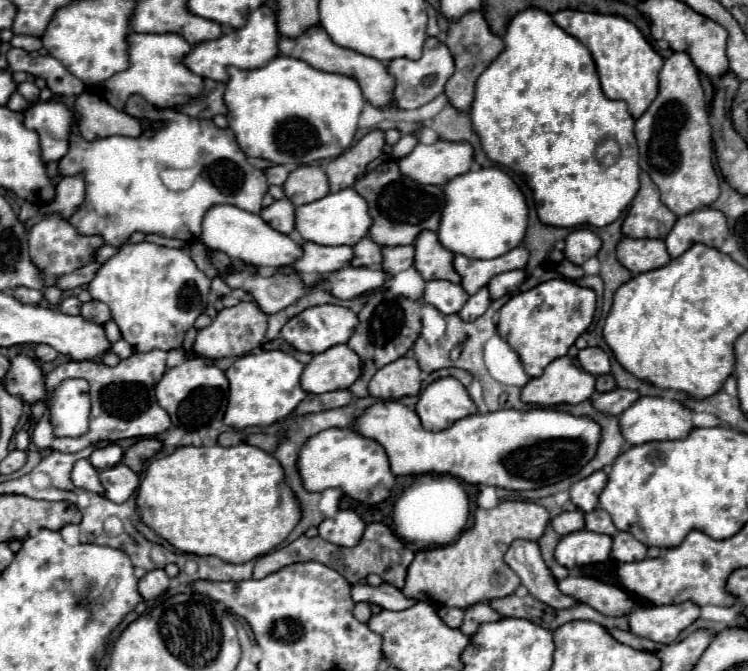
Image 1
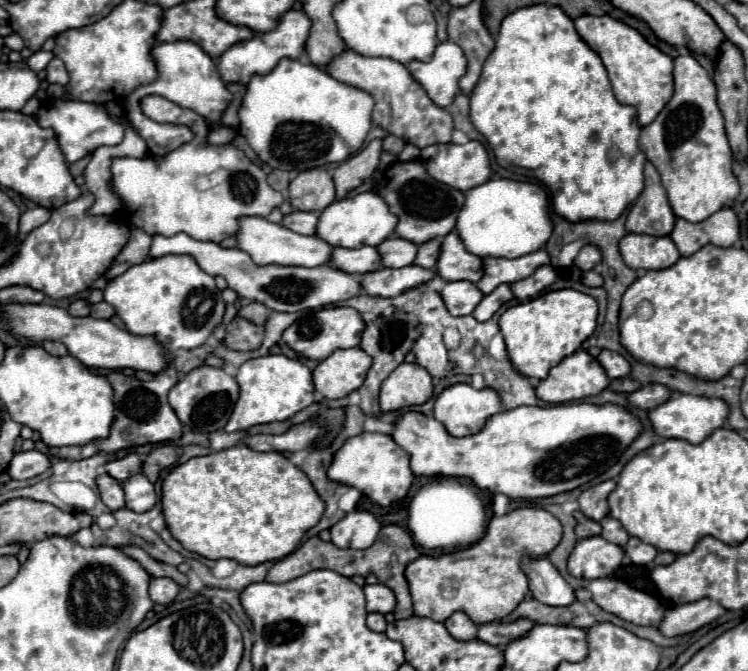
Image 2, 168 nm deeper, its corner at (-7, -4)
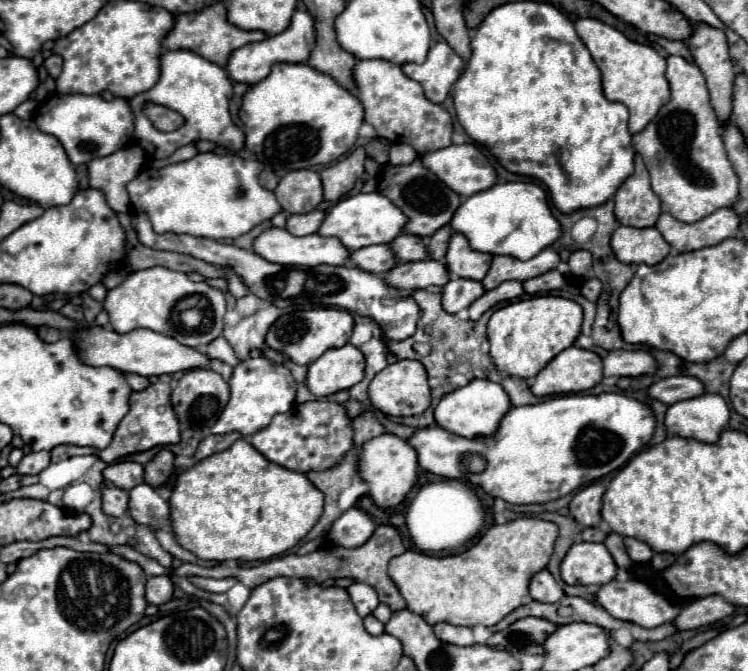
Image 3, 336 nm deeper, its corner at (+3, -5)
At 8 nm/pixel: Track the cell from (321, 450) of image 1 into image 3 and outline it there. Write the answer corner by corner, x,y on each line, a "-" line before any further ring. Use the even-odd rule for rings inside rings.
382,434
382,436
376,436
368,442
364,442
360,446
360,454
358,454
356,462
358,462
360,480
370,486
374,504
378,504
382,508
398,506
404,500
404,496
410,492
410,488
414,486
416,476
418,476
416,452
408,446
406,440
402,440
394,434

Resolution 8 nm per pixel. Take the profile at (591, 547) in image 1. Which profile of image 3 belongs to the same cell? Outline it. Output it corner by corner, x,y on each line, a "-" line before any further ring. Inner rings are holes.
576,542
560,564
560,576
566,584
596,584
614,580
616,562
604,544

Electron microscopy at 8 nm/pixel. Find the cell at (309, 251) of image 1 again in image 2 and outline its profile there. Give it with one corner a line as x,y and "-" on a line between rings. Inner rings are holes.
334,247
330,263
352,275
364,275
382,269
382,259
376,247
360,247
360,249

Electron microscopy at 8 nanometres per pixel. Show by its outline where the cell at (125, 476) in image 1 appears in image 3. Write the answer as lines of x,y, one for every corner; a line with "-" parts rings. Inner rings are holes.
138,484
132,490
128,490
130,502
128,502
128,514
140,522
148,524
152,516
158,518
160,526
168,526
168,502
158,496
158,492
148,484

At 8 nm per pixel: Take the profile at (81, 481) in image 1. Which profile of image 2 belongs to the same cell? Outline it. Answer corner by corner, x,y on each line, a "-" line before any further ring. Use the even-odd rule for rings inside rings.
100,475
98,477
98,489
100,489
100,497
104,501
104,505
110,511
118,511
126,507
126,499
124,499
124,489
122,483
116,481
110,475

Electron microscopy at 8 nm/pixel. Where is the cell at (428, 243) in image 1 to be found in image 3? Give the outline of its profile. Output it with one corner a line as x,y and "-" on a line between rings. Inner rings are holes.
454,232
448,242
444,264
452,278
470,278
470,280
482,280
488,272
490,254
476,252
468,246
468,240
464,234

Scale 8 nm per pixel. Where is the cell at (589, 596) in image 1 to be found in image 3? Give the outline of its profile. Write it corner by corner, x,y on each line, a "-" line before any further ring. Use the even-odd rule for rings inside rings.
610,580
608,584
598,588
598,592
594,594
594,600
598,606
602,606
614,618
634,622
644,628
656,628
660,624
672,622
672,618
680,610
676,604
666,600
666,596
654,592
650,586
646,586
644,582
638,582
638,580

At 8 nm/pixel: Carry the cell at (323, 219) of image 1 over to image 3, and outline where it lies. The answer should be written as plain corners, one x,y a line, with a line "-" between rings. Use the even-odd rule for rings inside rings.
360,192
332,206
322,220
318,234
338,238
352,252
372,244
390,244
392,238
402,234
402,228
404,228
404,214
400,214
400,210
396,210
396,206
388,202
388,198
384,198
378,192
368,192
368,194

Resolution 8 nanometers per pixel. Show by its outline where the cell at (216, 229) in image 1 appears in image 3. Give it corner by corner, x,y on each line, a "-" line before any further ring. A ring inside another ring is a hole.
268,228
264,230
252,244
252,250
262,256
268,262
276,262
282,266
298,266
298,268
308,268
308,266
318,266
318,264
330,264
330,266
340,266
348,262
350,252
342,246
342,242
338,238
324,238
318,234
310,234
310,236
292,236
288,234
288,230
284,228

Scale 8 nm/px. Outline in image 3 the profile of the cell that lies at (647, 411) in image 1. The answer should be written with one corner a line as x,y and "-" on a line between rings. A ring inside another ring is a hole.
702,394
690,400
680,400
668,406
664,428
670,436
692,438
698,442
716,442
724,424
730,420
730,410
720,394

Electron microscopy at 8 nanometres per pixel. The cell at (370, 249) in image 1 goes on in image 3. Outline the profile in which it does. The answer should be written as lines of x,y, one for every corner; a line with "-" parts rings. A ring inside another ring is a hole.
402,234
394,238
388,246
394,252
398,262
414,262
414,260
426,260
428,254
424,250
424,238
416,238
412,234

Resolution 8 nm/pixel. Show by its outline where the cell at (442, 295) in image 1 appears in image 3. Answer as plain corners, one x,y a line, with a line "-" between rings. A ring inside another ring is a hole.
452,278
448,284
442,286
442,308
448,314
456,314
462,308
468,308
482,294
484,294
484,288
480,282

